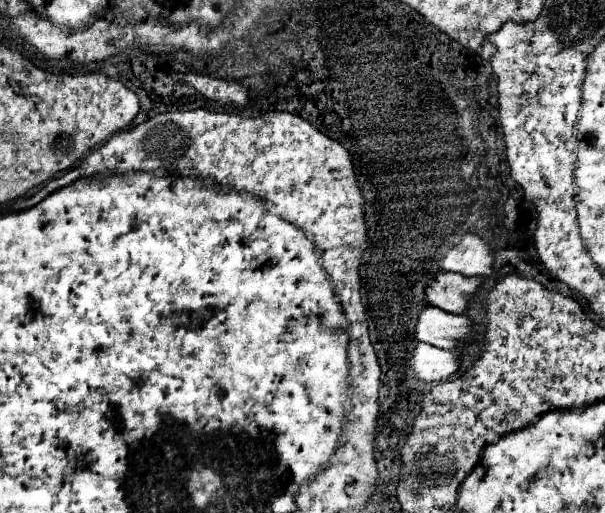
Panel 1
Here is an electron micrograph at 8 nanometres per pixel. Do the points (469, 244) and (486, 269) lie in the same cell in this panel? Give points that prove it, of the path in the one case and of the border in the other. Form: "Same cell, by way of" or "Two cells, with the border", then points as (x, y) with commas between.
Same cell, by way of (478, 256)

